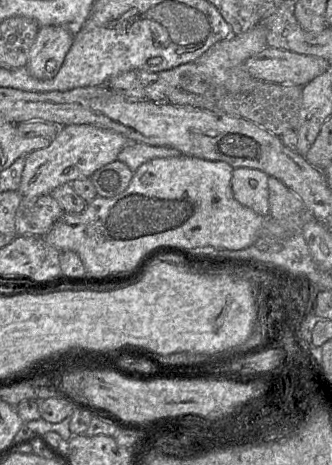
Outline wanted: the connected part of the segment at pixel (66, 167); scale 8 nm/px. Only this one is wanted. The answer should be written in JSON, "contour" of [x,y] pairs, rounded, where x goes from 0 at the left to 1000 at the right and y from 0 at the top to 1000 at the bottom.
{"contour":[[[205,269],[178,275],[148,314],[87,329],[75,338],[54,411],[66,424],[151,417],[157,409],[232,385],[268,383],[289,366],[352,342],[389,301],[343,282],[277,269]]]}

